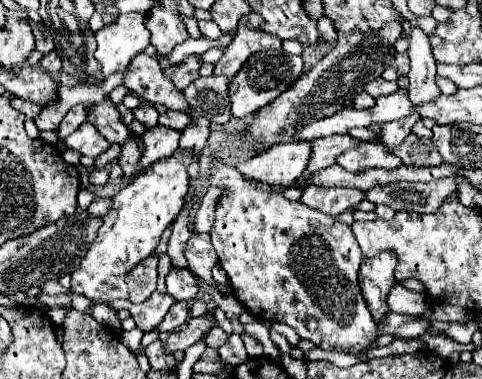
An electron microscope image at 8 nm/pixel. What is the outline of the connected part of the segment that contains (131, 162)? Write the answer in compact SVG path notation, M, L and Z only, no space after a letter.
M128 140L128 144L124 144L124 148L120 152L120 158L118 158L118 164L124 170L124 176L136 174L136 166L138 166L140 154L142 154L140 152L140 144L136 140Z

